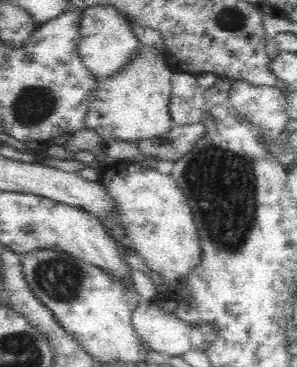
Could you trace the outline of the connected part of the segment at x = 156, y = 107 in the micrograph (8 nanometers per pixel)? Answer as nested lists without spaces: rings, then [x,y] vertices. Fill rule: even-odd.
[[[141,45],[139,57],[130,65],[127,65],[114,77],[106,78],[97,84],[95,98],[90,102],[89,110],[85,114],[85,120],[83,120],[83,126],[94,130],[101,138],[102,143],[108,140],[119,140],[137,144],[139,141],[149,140],[169,133],[175,126],[172,122],[169,108],[172,72],[173,70],[166,64],[164,54],[149,46]]]

